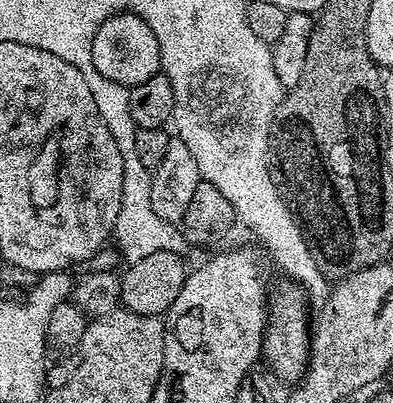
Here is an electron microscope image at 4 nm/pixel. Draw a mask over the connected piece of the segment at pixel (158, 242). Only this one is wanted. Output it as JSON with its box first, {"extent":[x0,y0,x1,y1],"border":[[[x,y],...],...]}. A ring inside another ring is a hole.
{"extent":[84,68,186,262],"border":[[[99,68],[85,72],[84,77],[86,86],[90,86],[90,94],[94,94],[94,103],[102,110],[106,110],[106,130],[110,130],[114,142],[118,142],[118,150],[122,154],[122,202],[114,229],[114,244],[119,255],[123,259],[125,256],[125,261],[131,262],[146,258],[146,254],[183,253],[186,248],[183,232],[169,220],[160,218],[154,212],[154,206],[150,202],[152,173],[146,166],[142,166],[142,162],[134,150],[134,134],[137,127],[134,118],[130,118],[128,88],[106,78],[100,73]]]}

